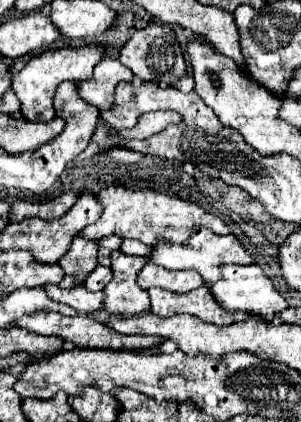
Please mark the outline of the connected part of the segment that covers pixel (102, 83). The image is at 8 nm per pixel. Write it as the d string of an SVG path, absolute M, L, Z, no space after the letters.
M104 58L96 64L90 80L78 82L78 94L98 110L108 110L108 106L112 106L118 82L132 82L132 78L132 72L116 58Z

